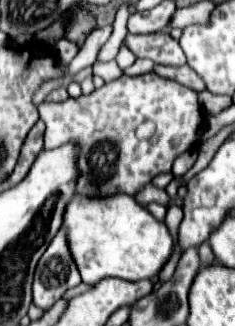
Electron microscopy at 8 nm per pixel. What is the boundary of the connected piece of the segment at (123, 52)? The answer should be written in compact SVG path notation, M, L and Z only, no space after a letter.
M122 45L122 47L119 50L119 53L116 57L116 62L118 66L124 70L125 68L131 66L136 60L136 57L132 52L125 46Z

